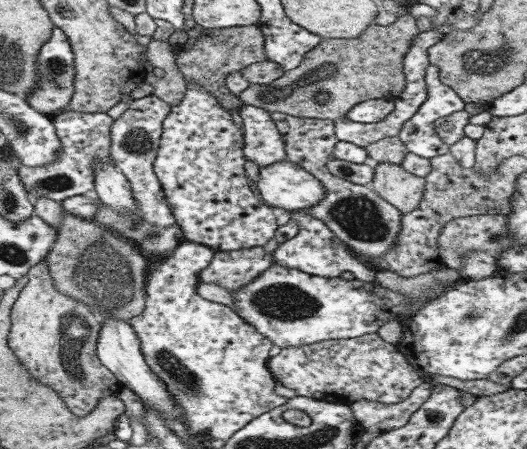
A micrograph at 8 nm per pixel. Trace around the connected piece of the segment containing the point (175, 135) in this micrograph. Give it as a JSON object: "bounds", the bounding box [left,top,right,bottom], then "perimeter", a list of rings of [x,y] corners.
{"bounds":[154,81,278,252],"perimeter":[[[187,81],[187,88],[184,98],[181,103],[171,105],[169,116],[165,118],[162,126],[162,134],[160,139],[160,146],[158,147],[158,154],[154,161],[154,172],[161,182],[163,191],[165,192],[167,201],[171,206],[173,215],[178,221],[178,226],[182,229],[182,237],[185,240],[201,243],[201,245],[210,247],[214,252],[216,251],[233,251],[244,250],[245,248],[264,246],[271,238],[274,237],[277,231],[277,213],[278,211],[272,206],[265,204],[257,195],[255,188],[245,176],[245,159],[244,155],[244,130],[237,127],[233,122],[231,112],[225,109],[204,87],[194,81]]]}

